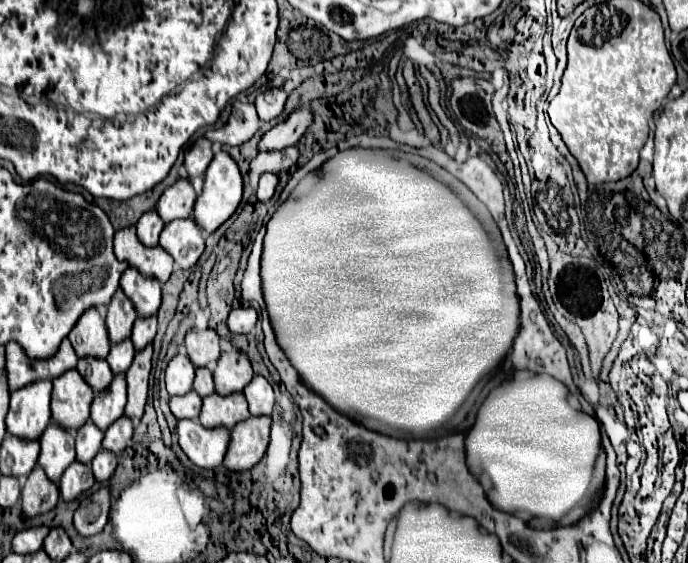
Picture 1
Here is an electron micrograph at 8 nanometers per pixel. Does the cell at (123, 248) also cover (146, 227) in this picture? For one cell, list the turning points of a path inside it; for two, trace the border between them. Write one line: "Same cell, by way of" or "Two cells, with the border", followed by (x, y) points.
Two cells, with the border (135, 226), (138, 239), (140, 240), (140, 243), (142, 245), (145, 245), (149, 248), (159, 246)

